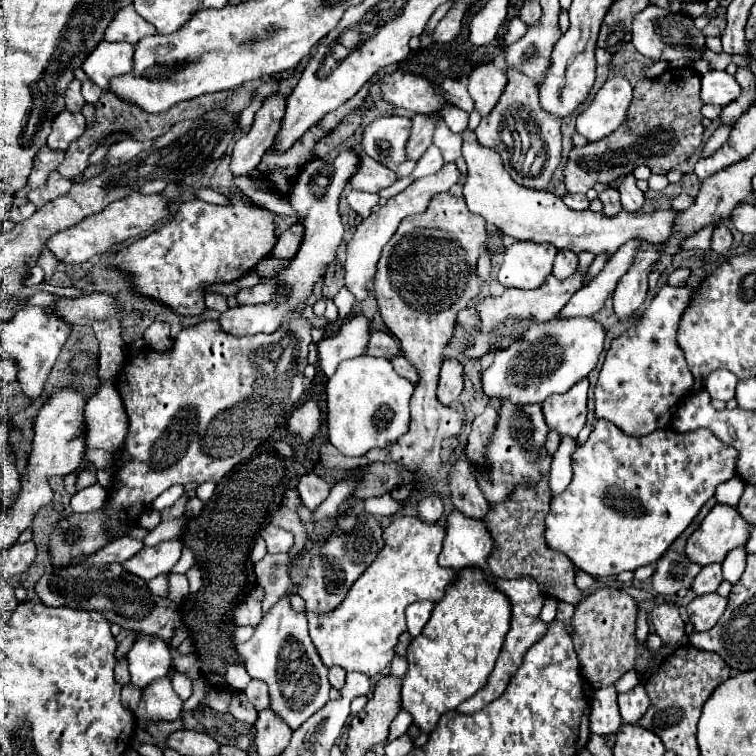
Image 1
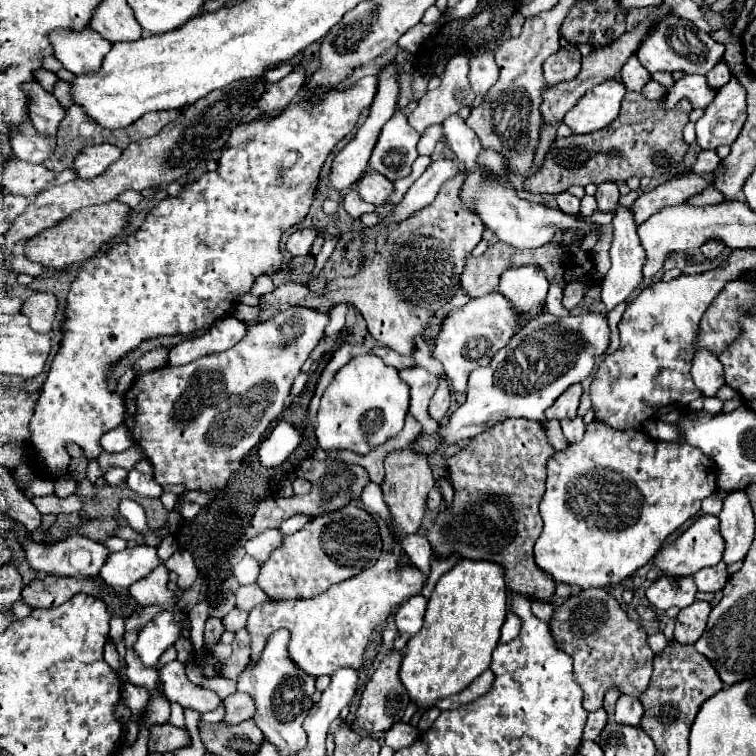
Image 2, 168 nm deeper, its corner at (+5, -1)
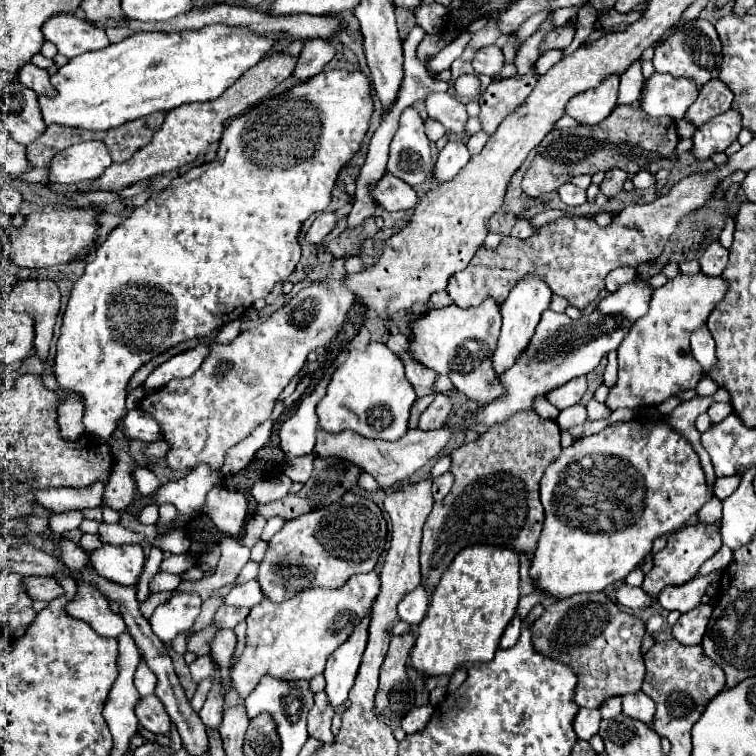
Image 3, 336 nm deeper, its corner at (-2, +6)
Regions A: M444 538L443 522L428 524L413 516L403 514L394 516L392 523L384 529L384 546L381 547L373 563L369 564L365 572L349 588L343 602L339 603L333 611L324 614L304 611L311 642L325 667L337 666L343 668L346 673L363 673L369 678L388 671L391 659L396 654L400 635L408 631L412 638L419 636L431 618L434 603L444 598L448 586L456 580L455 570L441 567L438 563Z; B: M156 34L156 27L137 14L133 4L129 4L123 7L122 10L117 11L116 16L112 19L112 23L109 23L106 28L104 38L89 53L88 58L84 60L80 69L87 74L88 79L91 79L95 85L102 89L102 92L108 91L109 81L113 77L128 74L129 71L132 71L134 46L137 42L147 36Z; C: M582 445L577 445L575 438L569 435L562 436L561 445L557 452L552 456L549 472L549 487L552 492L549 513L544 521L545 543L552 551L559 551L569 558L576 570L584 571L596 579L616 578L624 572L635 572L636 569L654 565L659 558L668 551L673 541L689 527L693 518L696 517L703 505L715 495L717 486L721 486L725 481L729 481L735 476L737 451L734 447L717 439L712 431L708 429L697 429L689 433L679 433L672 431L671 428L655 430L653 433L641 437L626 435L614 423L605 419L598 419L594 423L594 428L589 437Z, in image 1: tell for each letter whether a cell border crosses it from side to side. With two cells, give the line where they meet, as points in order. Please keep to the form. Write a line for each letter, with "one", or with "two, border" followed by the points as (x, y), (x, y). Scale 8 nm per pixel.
A: two, border (433, 604), (427, 599), (416, 600), (409, 604), (404, 610), (407, 630)
B: two, border (104, 38), (110, 41), (126, 41), (134, 45)
C: two, border (578, 446), (571, 455), (571, 477), (568, 485), (559, 494), (552, 495)

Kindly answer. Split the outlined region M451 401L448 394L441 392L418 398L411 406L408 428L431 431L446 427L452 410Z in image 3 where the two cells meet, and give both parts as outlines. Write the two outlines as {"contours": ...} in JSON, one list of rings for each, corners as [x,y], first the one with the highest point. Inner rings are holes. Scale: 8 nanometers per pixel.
{"contours":[[[[436,393],[433,403],[425,409],[419,418],[418,429],[431,431],[446,427],[451,412],[451,398],[448,394]]],[[[436,394],[428,395],[423,398],[418,398],[411,406],[410,411],[410,419],[408,422],[408,428],[418,428],[419,418],[421,417],[422,413],[433,403]]]]}

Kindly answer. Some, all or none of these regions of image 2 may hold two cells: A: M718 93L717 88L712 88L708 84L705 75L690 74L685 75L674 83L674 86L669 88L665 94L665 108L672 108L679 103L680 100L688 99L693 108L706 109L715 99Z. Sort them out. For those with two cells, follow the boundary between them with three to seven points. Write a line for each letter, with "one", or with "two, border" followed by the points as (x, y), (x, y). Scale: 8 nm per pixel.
A: one

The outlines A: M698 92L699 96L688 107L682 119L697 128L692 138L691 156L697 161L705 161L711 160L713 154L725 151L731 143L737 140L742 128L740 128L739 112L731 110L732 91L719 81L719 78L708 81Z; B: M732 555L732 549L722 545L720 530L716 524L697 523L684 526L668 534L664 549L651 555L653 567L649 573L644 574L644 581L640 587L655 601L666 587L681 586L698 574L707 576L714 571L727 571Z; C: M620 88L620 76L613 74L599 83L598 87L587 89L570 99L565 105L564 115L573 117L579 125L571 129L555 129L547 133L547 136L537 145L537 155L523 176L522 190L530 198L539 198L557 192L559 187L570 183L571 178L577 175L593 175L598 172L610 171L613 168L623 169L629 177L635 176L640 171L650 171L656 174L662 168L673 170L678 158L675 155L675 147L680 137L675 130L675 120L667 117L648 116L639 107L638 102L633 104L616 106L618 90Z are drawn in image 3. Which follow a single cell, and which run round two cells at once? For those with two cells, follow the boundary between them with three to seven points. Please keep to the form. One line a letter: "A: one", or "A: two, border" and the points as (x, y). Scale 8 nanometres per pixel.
A: two, border (730, 110), (713, 116), (697, 128)
B: two, border (722, 545), (698, 569), (699, 573)
C: two, border (616, 106), (596, 124), (579, 124)

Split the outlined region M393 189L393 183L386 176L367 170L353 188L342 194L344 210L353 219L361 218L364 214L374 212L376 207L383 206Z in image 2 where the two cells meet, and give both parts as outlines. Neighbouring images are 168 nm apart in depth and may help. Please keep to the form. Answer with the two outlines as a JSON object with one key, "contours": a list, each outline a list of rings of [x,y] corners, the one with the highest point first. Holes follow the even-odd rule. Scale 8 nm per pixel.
{"contours":[[[[367,170],[354,186],[363,202],[376,207],[383,206],[394,189],[393,183],[386,176],[371,170]]],[[[356,187],[349,188],[342,194],[343,207],[353,219],[361,218],[362,215],[374,212],[376,206],[369,202],[363,202]]]]}

